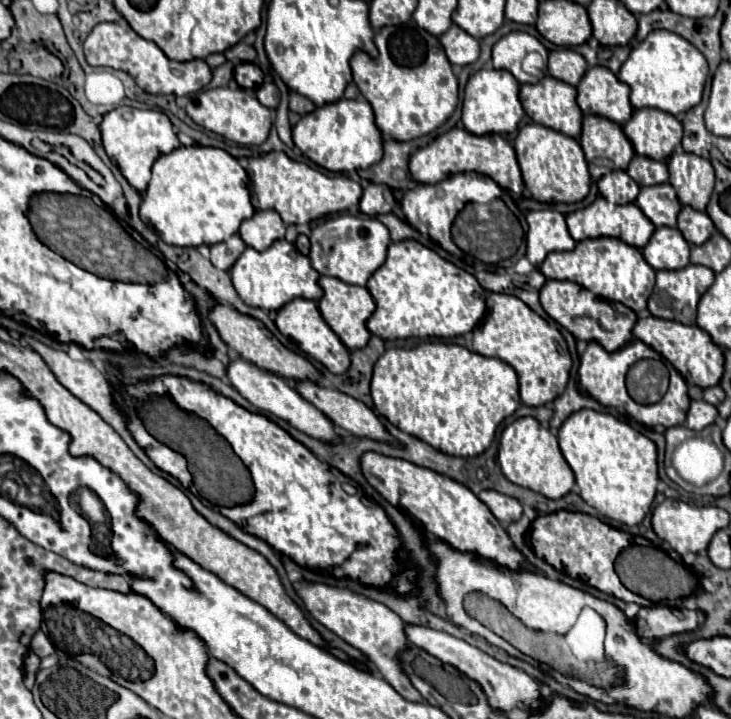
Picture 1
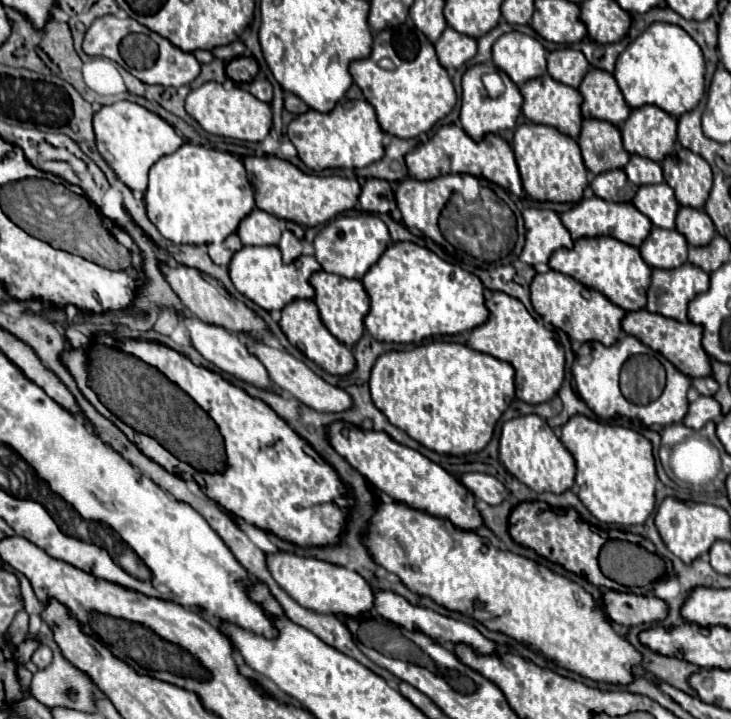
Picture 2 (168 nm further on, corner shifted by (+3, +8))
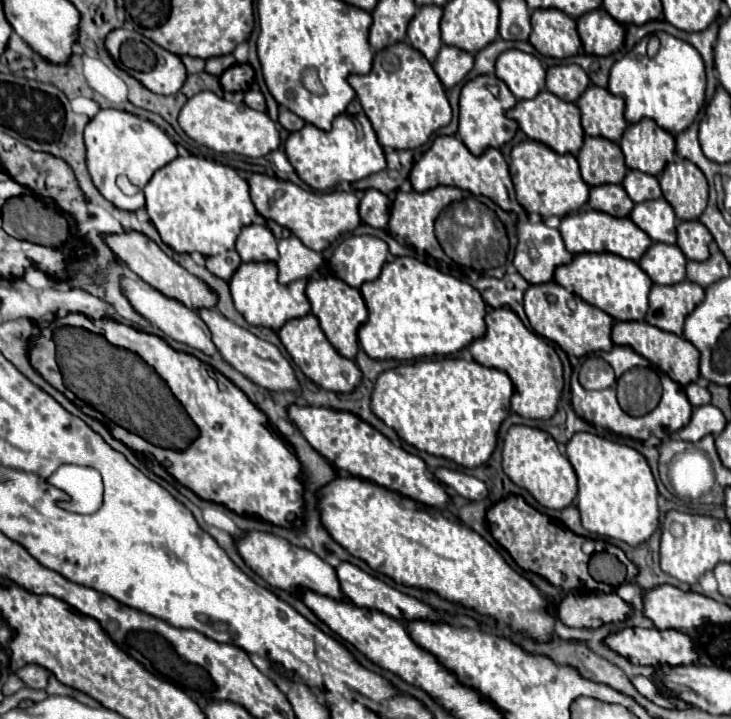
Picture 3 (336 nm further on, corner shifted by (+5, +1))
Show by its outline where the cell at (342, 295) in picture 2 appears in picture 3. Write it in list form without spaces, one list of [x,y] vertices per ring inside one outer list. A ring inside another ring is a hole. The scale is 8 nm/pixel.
[[[330,275],[330,277],[320,277],[320,279],[308,281],[306,297],[310,299],[312,313],[320,321],[320,327],[326,333],[328,341],[338,349],[340,355],[354,359],[354,355],[358,351],[358,329],[368,317],[366,303],[362,301],[360,291],[350,287],[350,285],[344,285],[344,281]]]

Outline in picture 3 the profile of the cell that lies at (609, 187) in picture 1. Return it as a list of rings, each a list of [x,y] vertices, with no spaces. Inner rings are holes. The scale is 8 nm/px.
[[[598,185],[590,189],[588,205],[614,217],[628,217],[634,207],[634,201],[628,197],[622,185]]]

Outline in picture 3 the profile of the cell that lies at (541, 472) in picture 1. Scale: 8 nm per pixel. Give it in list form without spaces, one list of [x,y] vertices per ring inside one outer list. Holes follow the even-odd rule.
[[[512,425],[504,437],[502,469],[512,479],[512,483],[524,487],[542,507],[564,509],[572,505],[576,497],[576,473],[570,461],[558,451],[558,445],[552,435],[542,429]]]

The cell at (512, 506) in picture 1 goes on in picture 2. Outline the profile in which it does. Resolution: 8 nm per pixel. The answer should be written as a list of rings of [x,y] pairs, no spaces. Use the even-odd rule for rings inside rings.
[[[468,472],[468,474],[460,474],[458,480],[470,490],[474,492],[478,498],[482,498],[488,504],[500,504],[506,496],[508,490],[502,486],[502,482],[498,482],[494,476],[490,474],[482,474],[482,472]]]

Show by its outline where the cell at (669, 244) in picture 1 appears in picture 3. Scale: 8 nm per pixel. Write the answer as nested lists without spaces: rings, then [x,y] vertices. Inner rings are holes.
[[[652,243],[638,265],[658,285],[674,285],[686,279],[686,257],[678,245]]]

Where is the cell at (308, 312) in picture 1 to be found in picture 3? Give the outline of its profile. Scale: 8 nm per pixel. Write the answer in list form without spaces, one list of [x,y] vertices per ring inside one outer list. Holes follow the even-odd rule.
[[[308,313],[304,317],[296,317],[296,319],[290,319],[282,325],[282,329],[278,331],[280,335],[280,341],[282,345],[286,347],[286,351],[290,353],[290,357],[294,359],[294,363],[302,369],[302,373],[312,379],[314,383],[318,383],[320,387],[324,389],[330,389],[330,391],[336,391],[336,393],[348,393],[352,391],[356,385],[360,385],[360,369],[358,365],[352,361],[352,359],[346,359],[342,357],[332,345],[330,341],[326,339],[324,331],[320,329],[320,323],[318,319]]]

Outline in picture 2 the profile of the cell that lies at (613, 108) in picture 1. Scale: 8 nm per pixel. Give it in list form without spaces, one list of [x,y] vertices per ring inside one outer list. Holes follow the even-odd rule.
[[[590,70],[584,76],[582,84],[578,86],[578,92],[584,98],[582,104],[584,118],[606,120],[614,126],[620,126],[630,114],[630,108],[614,76],[604,70]]]

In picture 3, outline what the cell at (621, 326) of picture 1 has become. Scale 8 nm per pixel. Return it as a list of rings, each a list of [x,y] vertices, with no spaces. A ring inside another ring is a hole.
[[[554,281],[542,285],[530,285],[528,291],[524,293],[524,309],[532,329],[538,335],[558,343],[568,355],[584,357],[592,351],[610,351],[614,347],[610,337],[614,319],[602,309],[582,301],[574,293],[568,293],[564,287],[556,285]],[[550,297],[554,297],[554,301],[550,301]]]

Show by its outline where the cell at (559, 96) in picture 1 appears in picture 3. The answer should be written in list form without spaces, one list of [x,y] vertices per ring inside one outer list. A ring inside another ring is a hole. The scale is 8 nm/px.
[[[540,91],[536,97],[532,99],[522,99],[516,103],[516,107],[512,109],[512,119],[518,121],[520,129],[534,141],[540,141],[544,145],[548,145],[550,149],[554,149],[556,153],[564,155],[576,155],[582,147],[584,141],[584,129],[580,125],[580,109],[574,103],[562,101],[560,97],[556,97],[550,91]]]

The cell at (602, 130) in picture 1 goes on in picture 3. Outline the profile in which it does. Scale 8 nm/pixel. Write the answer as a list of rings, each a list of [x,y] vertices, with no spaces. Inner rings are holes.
[[[584,137],[584,145],[578,151],[578,165],[582,179],[594,187],[604,183],[622,183],[628,167],[618,143],[604,137]]]

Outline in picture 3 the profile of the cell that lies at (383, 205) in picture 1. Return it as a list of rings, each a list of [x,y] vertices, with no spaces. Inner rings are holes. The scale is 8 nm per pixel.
[[[368,189],[360,201],[360,219],[378,229],[386,229],[390,213],[390,199],[378,189]]]

